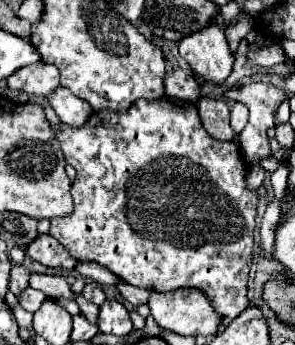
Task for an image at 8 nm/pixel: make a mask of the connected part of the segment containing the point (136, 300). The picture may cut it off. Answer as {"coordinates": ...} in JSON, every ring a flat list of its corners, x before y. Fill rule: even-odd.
{"coordinates":[[120,282,120,284,118,284,118,292,120,292,134,308,138,308,138,306,142,306,142,304,148,304,148,298,150,298,150,290,130,286,128,282]]}

